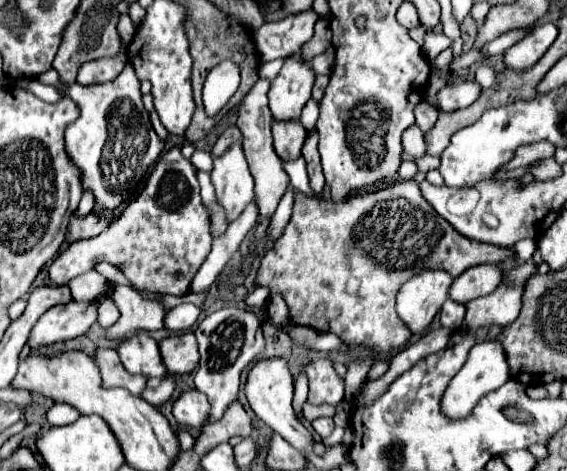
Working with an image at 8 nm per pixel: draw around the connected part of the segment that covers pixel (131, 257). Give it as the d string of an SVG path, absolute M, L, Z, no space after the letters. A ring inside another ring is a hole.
M173 146L159 156L141 194L121 212L107 232L97 238L73 242L57 254L49 266L49 280L59 284L61 272L87 270L87 264L99 264L105 260L119 268L137 288L183 296L189 290L193 274L201 268L209 252L209 214L199 196L195 168L181 156L179 146ZM177 272L183 276L175 278Z

